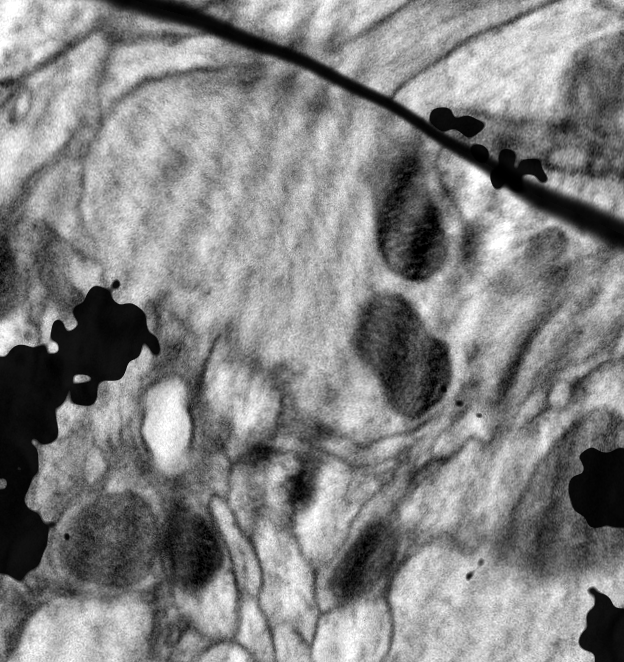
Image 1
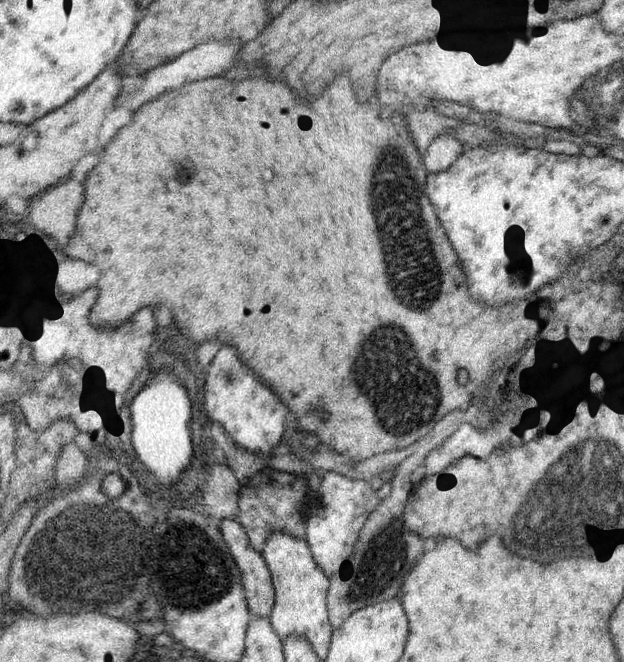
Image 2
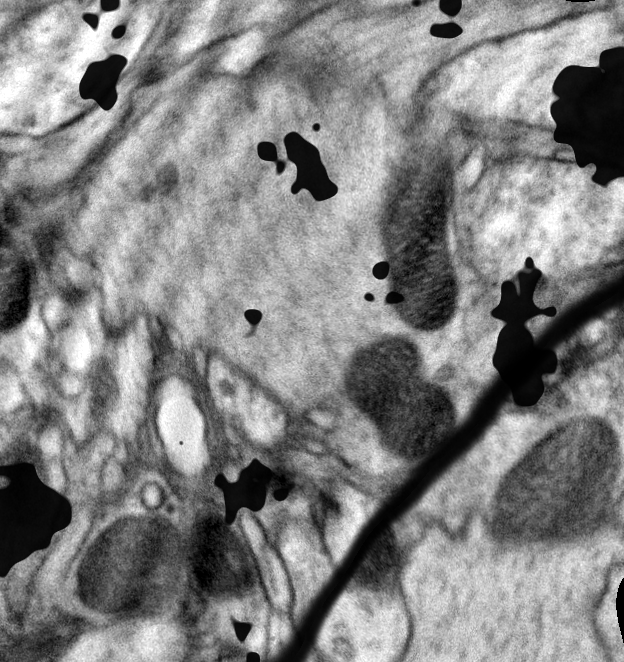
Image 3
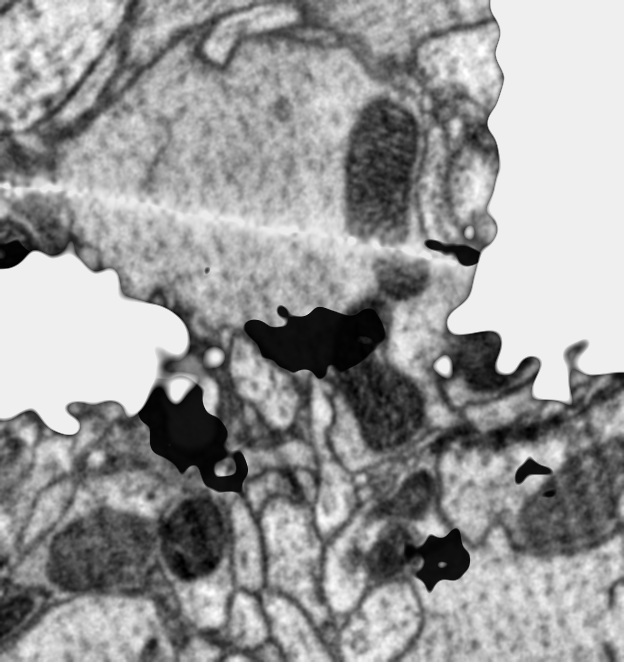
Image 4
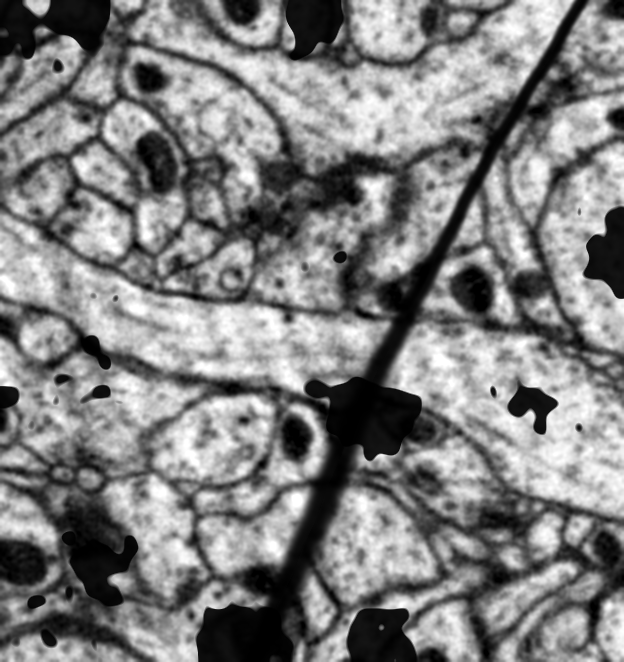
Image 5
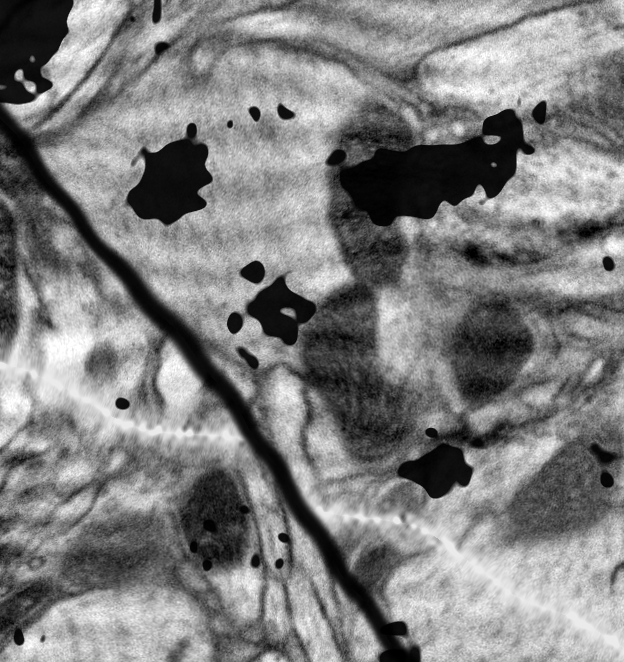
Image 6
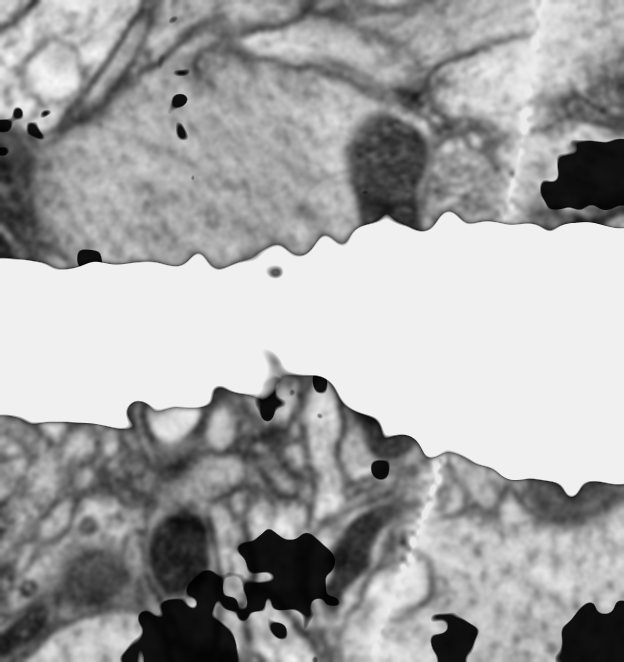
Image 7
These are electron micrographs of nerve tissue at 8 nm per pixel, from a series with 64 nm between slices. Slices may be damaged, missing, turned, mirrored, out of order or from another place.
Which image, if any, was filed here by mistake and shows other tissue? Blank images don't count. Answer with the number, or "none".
5

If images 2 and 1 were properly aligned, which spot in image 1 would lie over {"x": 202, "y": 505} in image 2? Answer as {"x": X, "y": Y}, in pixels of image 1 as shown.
{"x": 198, "y": 483}

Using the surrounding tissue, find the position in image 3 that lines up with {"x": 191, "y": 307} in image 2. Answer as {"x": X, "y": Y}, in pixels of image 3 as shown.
{"x": 173, "y": 322}

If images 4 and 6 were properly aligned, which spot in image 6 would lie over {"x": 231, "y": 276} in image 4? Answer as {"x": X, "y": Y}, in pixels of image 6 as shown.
{"x": 187, "y": 299}

